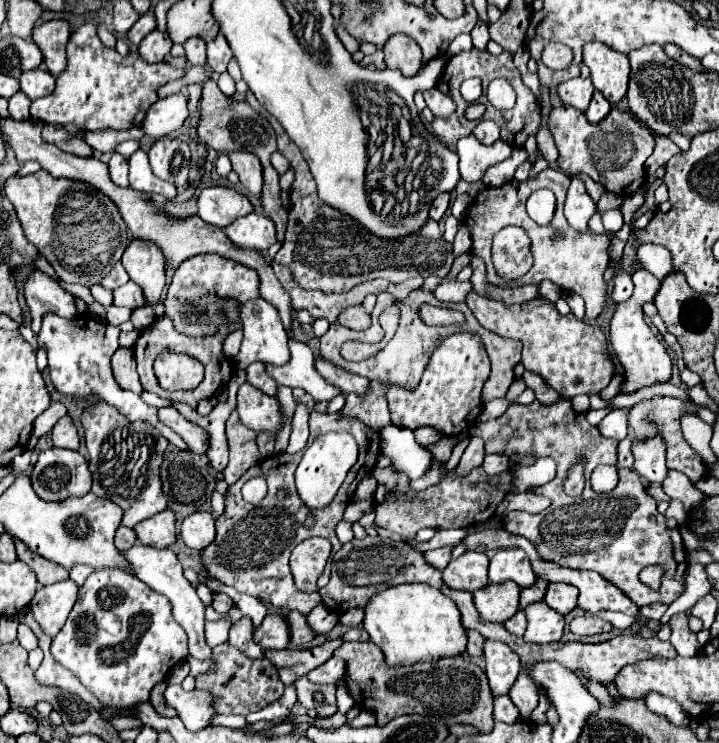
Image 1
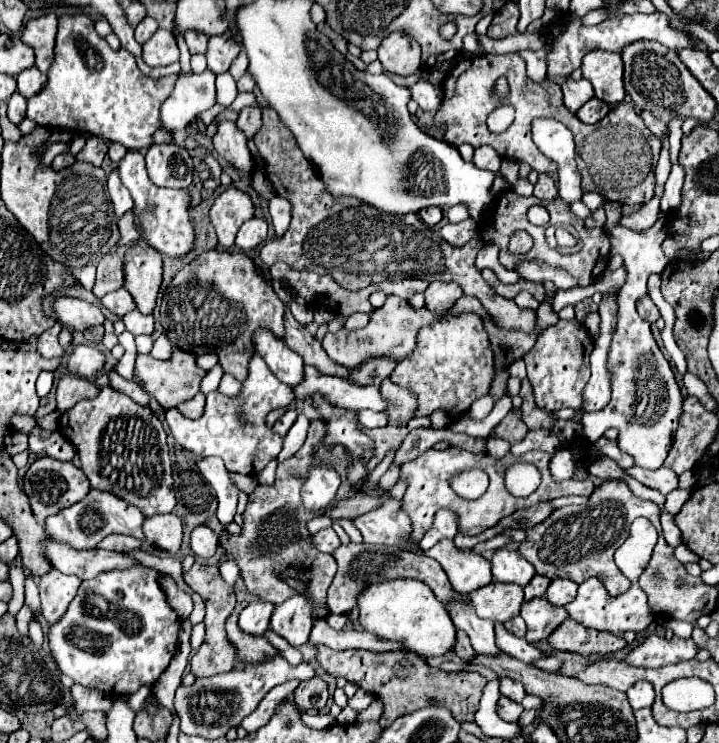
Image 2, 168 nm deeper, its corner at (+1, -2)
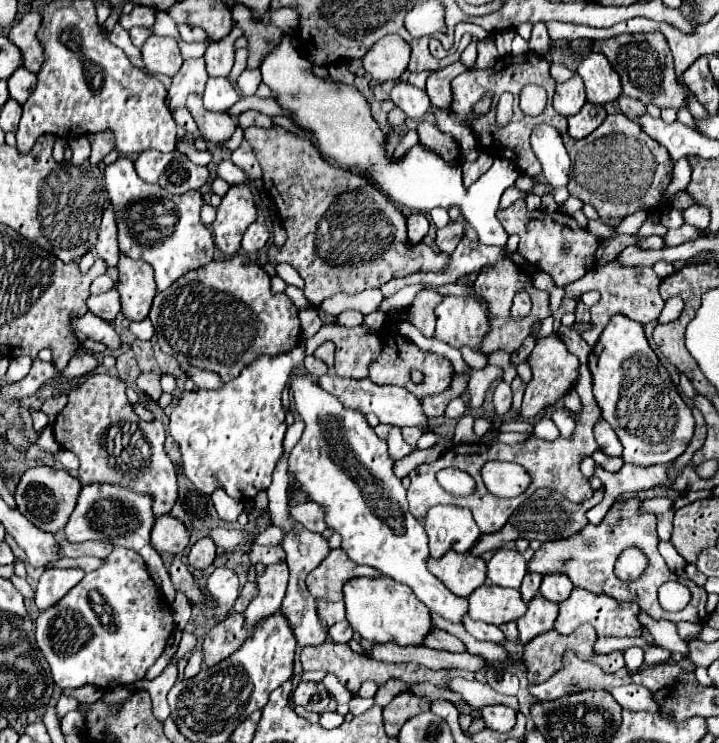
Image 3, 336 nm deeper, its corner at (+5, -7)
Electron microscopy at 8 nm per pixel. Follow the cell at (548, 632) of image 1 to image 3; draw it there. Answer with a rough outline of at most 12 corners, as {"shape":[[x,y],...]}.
{"shape":[[536,595],[516,621],[520,641],[550,631],[558,603]]}

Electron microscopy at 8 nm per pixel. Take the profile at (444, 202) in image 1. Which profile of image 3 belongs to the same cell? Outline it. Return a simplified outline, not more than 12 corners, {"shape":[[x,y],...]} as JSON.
{"shape":[[414,213],[406,221],[408,243],[416,245],[428,233],[428,219]]}

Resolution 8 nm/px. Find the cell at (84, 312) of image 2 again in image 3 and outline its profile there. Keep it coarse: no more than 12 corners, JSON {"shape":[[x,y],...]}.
{"shape":[[92,313],[74,321],[74,331],[104,343],[112,351],[122,345],[108,321]]}

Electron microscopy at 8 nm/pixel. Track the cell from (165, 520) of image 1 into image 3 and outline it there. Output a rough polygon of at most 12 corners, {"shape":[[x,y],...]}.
{"shape":[[172,515],[156,519],[152,547],[178,555],[190,533]]}

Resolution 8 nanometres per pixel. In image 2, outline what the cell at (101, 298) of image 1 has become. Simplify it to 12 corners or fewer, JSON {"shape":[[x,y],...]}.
{"shape":[[96,266],[82,268],[78,276],[86,290],[94,288]]}

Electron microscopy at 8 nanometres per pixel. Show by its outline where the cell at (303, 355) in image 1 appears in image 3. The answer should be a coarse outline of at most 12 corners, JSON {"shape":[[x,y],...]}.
{"shape":[[320,377],[344,407],[380,423],[438,433],[402,387]]}

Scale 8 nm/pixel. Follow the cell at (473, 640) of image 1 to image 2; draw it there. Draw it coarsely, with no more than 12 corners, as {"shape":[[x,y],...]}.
{"shape":[[462,630],[456,634],[456,652],[464,662],[476,658],[470,640]]}

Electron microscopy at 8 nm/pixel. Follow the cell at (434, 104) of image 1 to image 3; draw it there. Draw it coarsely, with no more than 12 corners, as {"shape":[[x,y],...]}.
{"shape":[[396,81],[390,99],[412,119],[430,107],[426,91]]}

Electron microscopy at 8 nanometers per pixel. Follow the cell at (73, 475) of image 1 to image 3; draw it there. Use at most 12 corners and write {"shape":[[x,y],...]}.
{"shape":[[30,467],[18,511],[42,531],[68,523],[82,489],[68,471]]}

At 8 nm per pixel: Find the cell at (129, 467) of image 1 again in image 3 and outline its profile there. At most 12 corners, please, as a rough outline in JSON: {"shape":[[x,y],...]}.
{"shape":[[92,375],[54,423],[82,483],[178,497],[162,421],[118,377]]}

